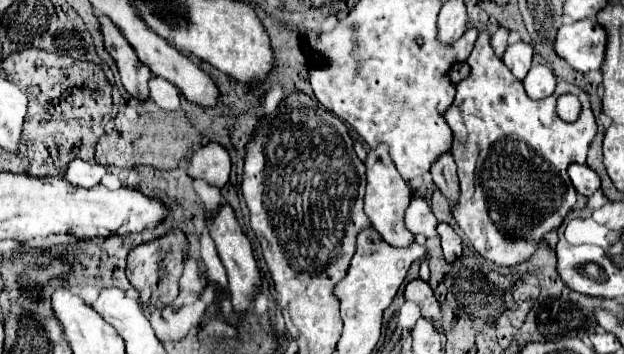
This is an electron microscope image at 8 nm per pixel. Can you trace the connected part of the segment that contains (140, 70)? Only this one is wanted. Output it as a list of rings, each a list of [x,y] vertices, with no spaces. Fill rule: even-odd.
[[[100,18],[102,34],[104,34],[104,44],[106,50],[112,54],[116,60],[116,66],[120,70],[122,84],[130,96],[136,100],[148,100],[148,82],[152,78],[152,72],[138,60],[134,48],[126,42],[126,38],[120,34],[120,30],[106,18]]]

